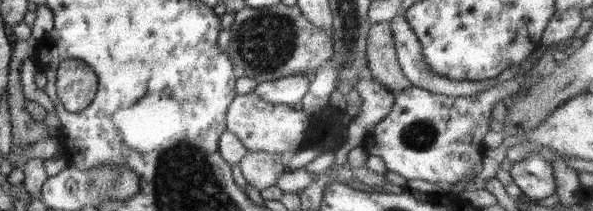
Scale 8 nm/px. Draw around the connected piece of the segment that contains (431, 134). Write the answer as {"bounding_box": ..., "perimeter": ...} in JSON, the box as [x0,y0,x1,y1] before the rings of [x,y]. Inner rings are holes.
{"bounding_box":[361,80,521,190],"perimeter":[[[515,80],[504,81],[494,85],[493,89],[480,92],[470,97],[447,97],[431,93],[426,89],[410,87],[396,94],[392,111],[371,129],[371,134],[361,144],[369,155],[380,157],[388,171],[402,175],[406,179],[422,179],[436,183],[449,190],[466,177],[478,173],[483,168],[482,157],[486,151],[482,140],[490,131],[492,107],[511,97],[521,88]]]}

